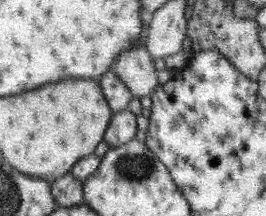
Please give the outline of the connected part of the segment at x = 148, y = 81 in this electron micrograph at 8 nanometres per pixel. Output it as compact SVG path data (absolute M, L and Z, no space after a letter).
M145 39L140 40L132 50L118 56L112 70L127 84L138 99L151 96L160 86L158 70L154 67Z

